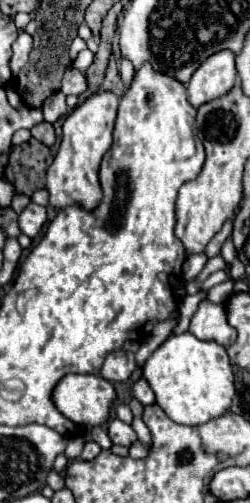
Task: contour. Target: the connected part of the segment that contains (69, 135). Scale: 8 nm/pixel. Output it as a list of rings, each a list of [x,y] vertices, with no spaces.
[[[98,90],[90,96],[82,106],[78,106],[64,122],[64,136],[58,148],[58,154],[48,168],[48,182],[46,188],[50,192],[50,204],[54,208],[66,208],[70,204],[80,204],[86,210],[98,206],[102,198],[100,182],[98,182],[98,168],[100,160],[112,144],[112,130],[116,120],[118,96],[110,90]]]

